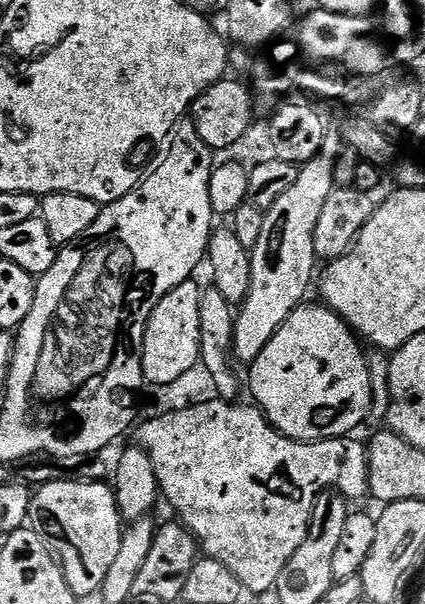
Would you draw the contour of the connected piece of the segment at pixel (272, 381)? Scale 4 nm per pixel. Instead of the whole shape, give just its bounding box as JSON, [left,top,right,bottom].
[246,302,372,440]

